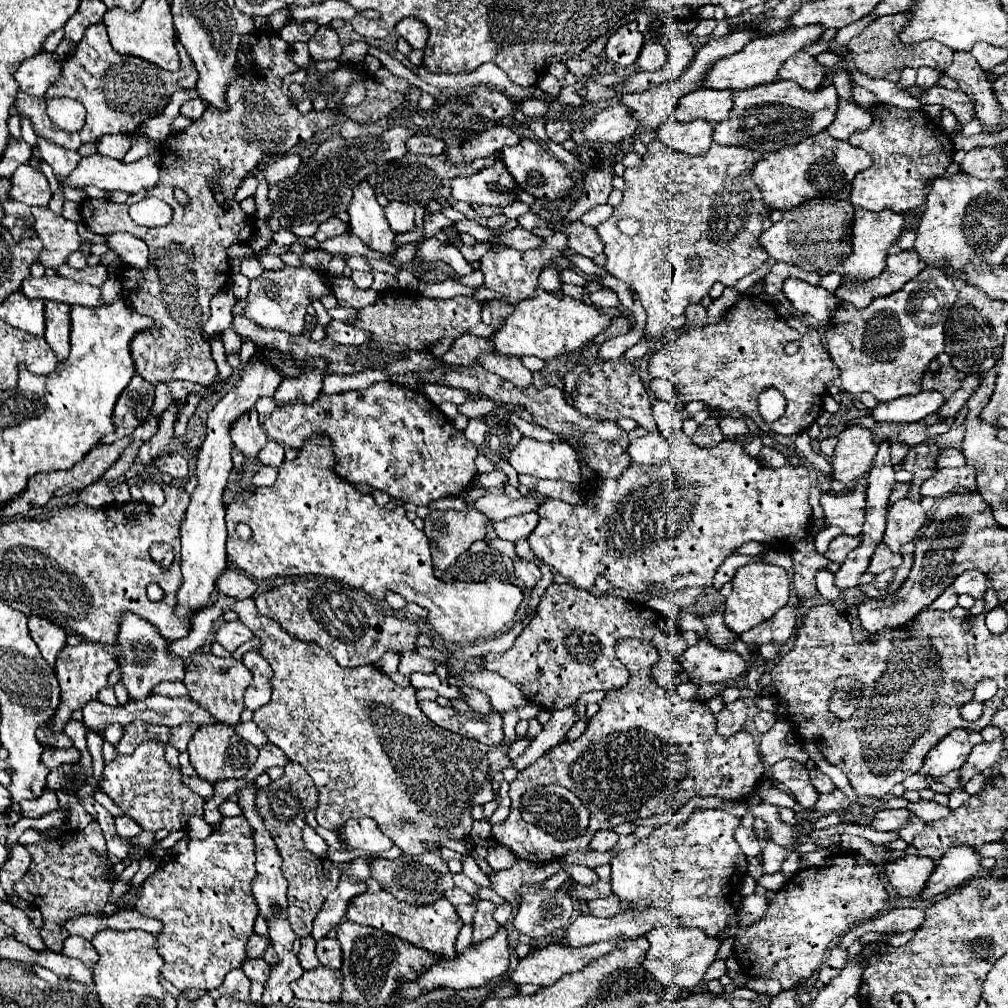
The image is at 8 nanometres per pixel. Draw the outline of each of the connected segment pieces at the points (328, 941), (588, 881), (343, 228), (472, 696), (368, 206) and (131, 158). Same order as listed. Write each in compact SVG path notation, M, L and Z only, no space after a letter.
M322 938L318 940L316 944L316 956L320 960L322 966L328 966L328 968L340 968L342 964L342 950L340 950L340 942L338 938Z
M564 864L564 868L570 872L572 880L576 880L582 886L592 886L592 884L596 884L600 880L596 876L596 872L590 870L590 868L586 868L586 866L580 866L580 864Z
M330 218L330 220L326 220L324 224L318 226L318 232L314 234L314 238L318 242L324 242L328 238L334 238L334 236L340 236L340 234L346 234L346 232L348 232L348 224L340 222L338 218Z
M460 688L460 690L464 692L466 702L468 702L476 712L480 712L480 714L492 714L492 712L494 712L494 708L492 708L492 704L490 704L490 698L488 698L486 694L474 692L474 688Z
M366 180L360 182L352 192L348 216L350 232L358 236L366 246L384 254L392 254L396 250L394 232L390 232L390 224L384 216L384 210L378 204L372 186Z
M136 134L136 136L132 138L132 142L134 142L134 146L126 152L126 156L122 158L122 162L136 162L136 160L140 160L142 156L148 156L150 150L154 148L154 140L150 140L148 136Z

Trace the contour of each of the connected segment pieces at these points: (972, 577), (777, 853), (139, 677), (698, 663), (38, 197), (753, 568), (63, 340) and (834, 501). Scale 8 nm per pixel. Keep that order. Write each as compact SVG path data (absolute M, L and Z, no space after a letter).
M970 570L970 572L964 572L962 576L958 576L954 580L952 588L958 594L970 594L976 600L984 600L984 596L986 596L986 580L984 580L982 572L978 572L978 570Z
M768 842L762 850L762 866L764 866L764 872L766 874L774 874L780 870L782 862L788 858L788 854L792 852L792 848L784 848L784 846L778 846L774 842Z
M130 614L122 616L118 644L120 644L118 662L122 668L122 682L128 688L132 700L144 700L146 696L150 696L150 690L164 680L182 680L184 662L168 652L168 640L162 640L162 636L158 636L158 632L154 632L152 624L146 624L146 620Z
M700 640L696 646L688 648L680 656L680 662L694 684L728 682L744 674L746 668L738 652L720 650L706 640Z
M22 164L10 180L12 180L12 188L8 196L12 200L24 202L28 206L48 206L50 188L46 176L40 170L30 168L30 164Z
M750 562L750 564L738 568L738 572L732 578L732 594L726 598L724 624L732 632L742 634L742 632L762 624L770 616L774 616L774 612L778 612L778 608L788 604L788 598L790 598L790 578L784 568L764 564L764 562Z
M44 300L46 342L58 360L66 360L70 352L70 306L62 302Z
M858 480L854 488L844 496L830 496L828 492L822 492L820 506L824 510L826 522L830 526L838 526L844 530L844 534L858 536L862 532L864 524L864 512L866 512L866 486L868 480Z

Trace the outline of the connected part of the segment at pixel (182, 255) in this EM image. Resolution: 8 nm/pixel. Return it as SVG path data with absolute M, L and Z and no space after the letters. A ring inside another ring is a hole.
M272 28L256 30L254 36L256 44L250 48L250 54L254 58L258 82L234 78L226 90L226 110L218 110L208 104L200 120L160 144L160 180L152 192L172 206L172 222L166 228L136 226L128 214L129 203L114 204L106 198L88 198L80 204L82 218L92 232L96 232L98 222L98 234L124 230L144 240L150 248L148 266L144 270L122 268L118 272L122 280L122 294L130 306L138 314L154 318L154 326L146 330L146 334L136 334L130 340L130 354L136 372L150 384L174 378L210 386L216 380L218 370L210 354L210 344L202 340L202 324L210 318L210 298L228 284L230 258L226 248L236 242L248 242L254 236L254 222L240 208L234 194L242 186L244 178L250 176L268 154L288 154L298 142L304 142L318 130L338 122L338 114L328 108L322 112L310 110L300 114L290 100L286 100L282 92L282 78L298 70L290 60L290 46ZM212 176L216 176L224 188L224 204L218 204L206 186L206 180ZM176 186L182 186L190 196L192 202L188 208L180 208L176 204L172 196Z

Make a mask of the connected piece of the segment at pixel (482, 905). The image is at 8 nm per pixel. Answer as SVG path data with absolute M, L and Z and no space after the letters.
M478 900L478 912L474 914L474 934L472 934L472 944L478 944L490 936L494 936L494 932L498 932L498 924L492 918L492 912L496 910L496 906L488 900Z

